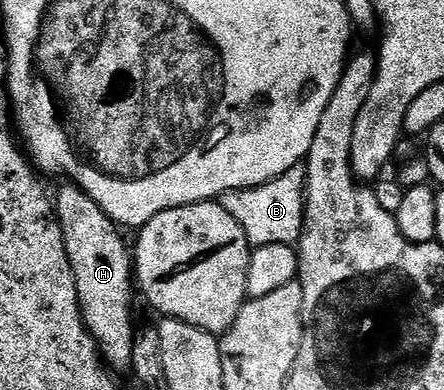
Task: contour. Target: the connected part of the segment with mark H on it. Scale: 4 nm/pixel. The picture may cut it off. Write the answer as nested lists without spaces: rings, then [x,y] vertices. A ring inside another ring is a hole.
[[[65,182],[65,185],[58,190],[57,196],[55,192],[55,215],[57,225],[61,227],[67,258],[75,278],[77,304],[81,308],[81,318],[85,321],[85,328],[92,336],[93,343],[97,345],[102,361],[110,369],[128,369],[133,363],[135,339],[135,327],[133,328],[134,257],[131,255],[130,245],[125,245],[124,238],[120,236],[122,233],[111,217],[86,192],[72,182]]]

